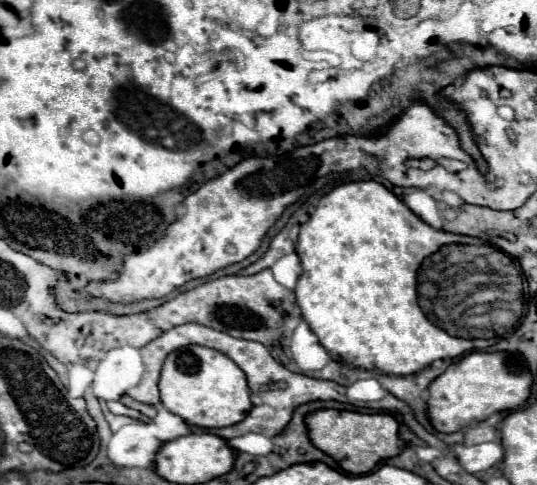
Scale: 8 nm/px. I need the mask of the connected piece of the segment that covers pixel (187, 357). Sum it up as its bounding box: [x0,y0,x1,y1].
[158,346,252,428]

